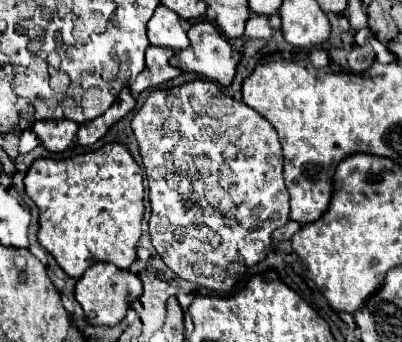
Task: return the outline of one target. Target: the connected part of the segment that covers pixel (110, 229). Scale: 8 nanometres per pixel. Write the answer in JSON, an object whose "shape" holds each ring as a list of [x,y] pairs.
{"shape":[[[106,144],[100,150],[64,160],[34,160],[24,178],[24,186],[26,194],[40,210],[40,226],[36,232],[38,242],[56,258],[56,262],[68,276],[78,280],[84,270],[96,262],[110,262],[120,270],[128,270],[136,260],[136,244],[140,240],[140,224],[144,216],[144,184],[142,170],[126,146]]]}

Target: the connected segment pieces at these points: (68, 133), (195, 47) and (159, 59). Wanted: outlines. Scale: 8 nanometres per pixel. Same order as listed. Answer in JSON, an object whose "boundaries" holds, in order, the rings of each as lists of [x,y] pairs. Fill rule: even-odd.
{"boundaries":[[[[40,120],[36,124],[32,124],[32,130],[36,132],[36,136],[40,138],[42,146],[50,152],[64,152],[72,140],[76,138],[78,132],[78,124],[76,122],[68,122],[68,120]]],[[[210,22],[192,24],[188,38],[190,46],[178,52],[178,68],[206,76],[220,86],[230,86],[240,62],[240,52],[236,52]]],[[[150,46],[146,50],[146,68],[144,68],[144,76],[148,78],[150,86],[162,84],[166,80],[172,80],[180,74],[180,70],[176,66],[170,64],[170,58],[174,56],[174,50],[170,48],[156,48]]]]}

